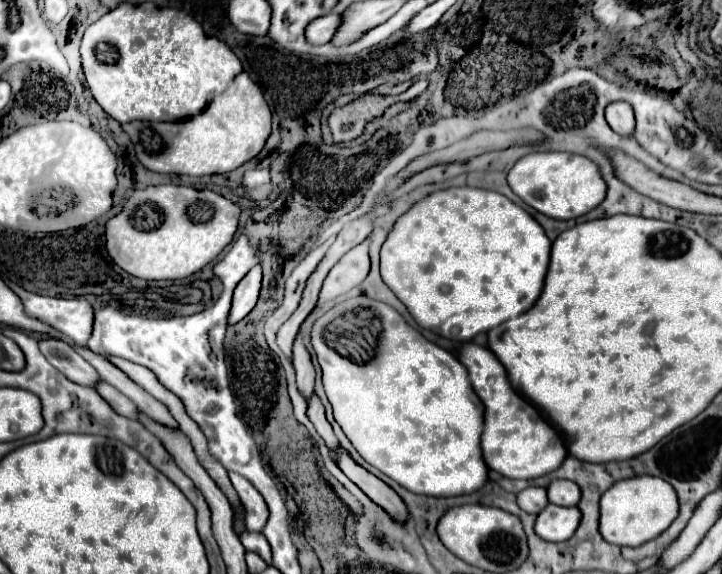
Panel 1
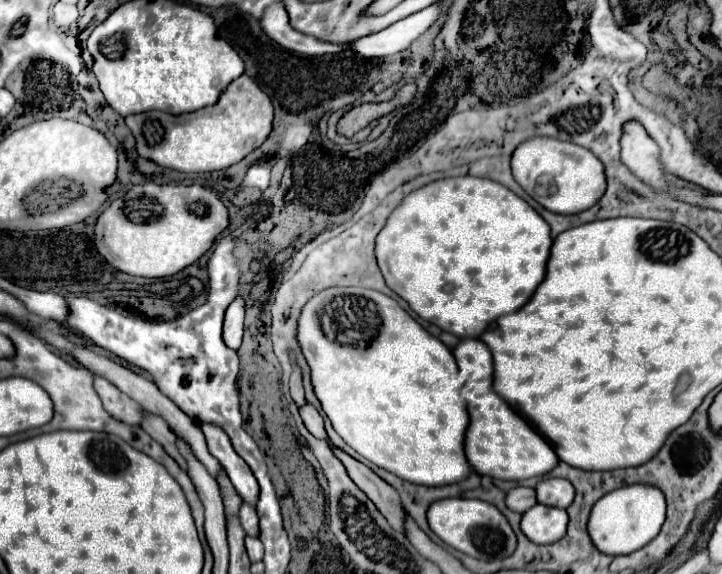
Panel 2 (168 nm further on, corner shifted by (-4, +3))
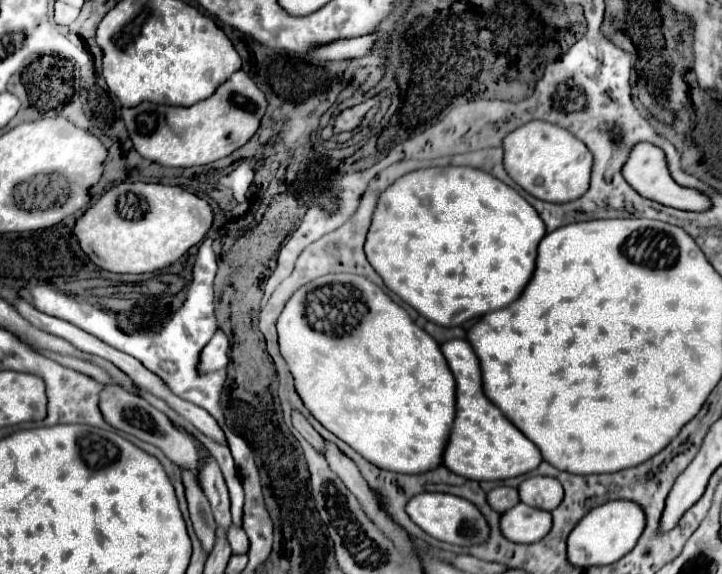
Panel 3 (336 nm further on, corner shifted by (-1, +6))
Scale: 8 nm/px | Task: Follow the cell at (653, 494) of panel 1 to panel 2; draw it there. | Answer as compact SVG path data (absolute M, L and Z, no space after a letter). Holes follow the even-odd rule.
M631 484L605 494L591 510L589 534L593 544L605 554L629 554L653 540L665 522L667 500L661 488L651 484Z

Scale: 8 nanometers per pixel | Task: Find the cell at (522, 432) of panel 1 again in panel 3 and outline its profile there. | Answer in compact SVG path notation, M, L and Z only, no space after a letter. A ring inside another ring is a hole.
M452 339L442 343L440 349L456 379L456 419L442 455L444 467L474 481L504 481L536 469L542 461L538 447L486 399L480 383L480 365L470 343L466 339Z

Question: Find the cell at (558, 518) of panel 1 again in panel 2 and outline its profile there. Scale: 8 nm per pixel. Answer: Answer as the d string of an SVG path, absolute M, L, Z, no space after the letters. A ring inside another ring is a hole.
M535 504L523 514L521 530L535 544L551 544L555 542L551 538L561 540L561 536L565 536L567 524L569 524L569 516L565 516L565 510L549 508L545 504Z

